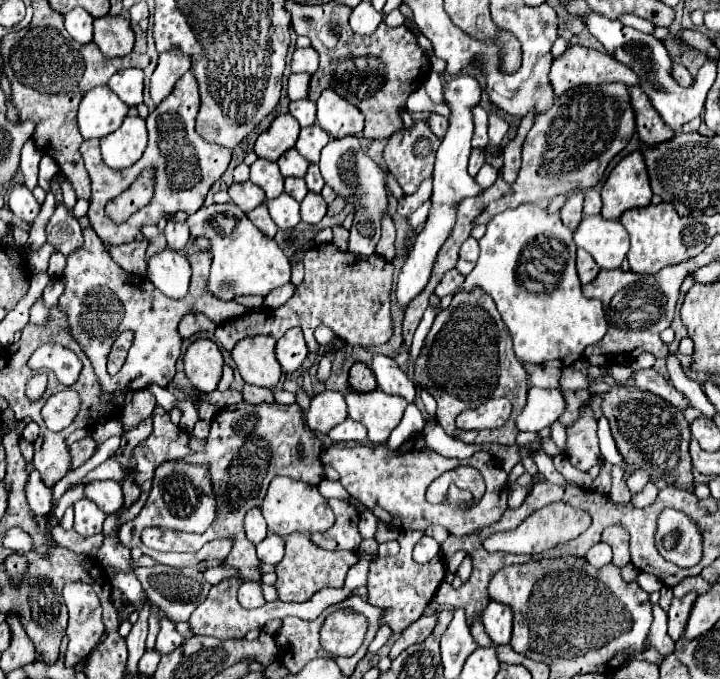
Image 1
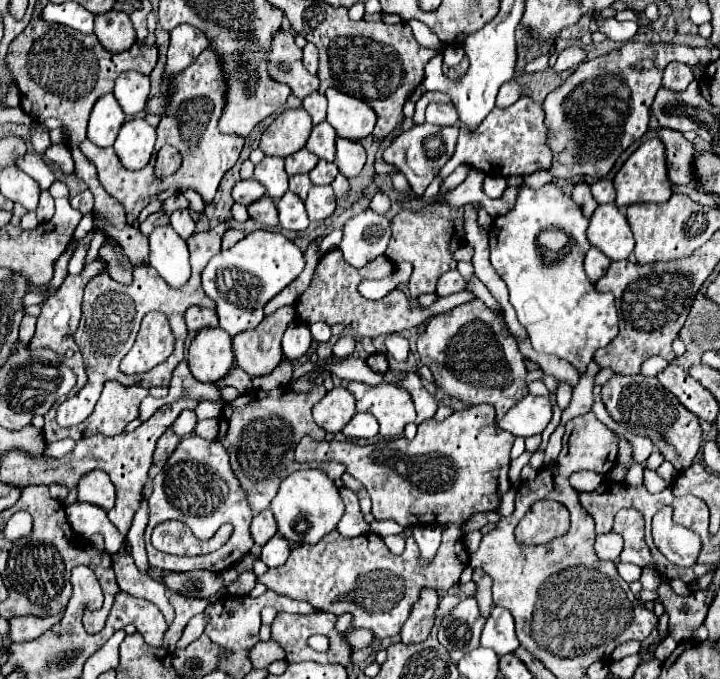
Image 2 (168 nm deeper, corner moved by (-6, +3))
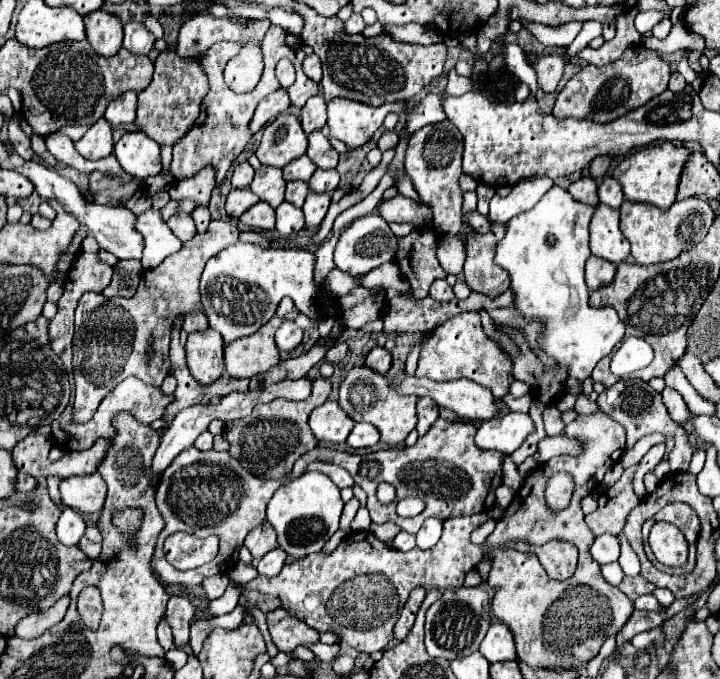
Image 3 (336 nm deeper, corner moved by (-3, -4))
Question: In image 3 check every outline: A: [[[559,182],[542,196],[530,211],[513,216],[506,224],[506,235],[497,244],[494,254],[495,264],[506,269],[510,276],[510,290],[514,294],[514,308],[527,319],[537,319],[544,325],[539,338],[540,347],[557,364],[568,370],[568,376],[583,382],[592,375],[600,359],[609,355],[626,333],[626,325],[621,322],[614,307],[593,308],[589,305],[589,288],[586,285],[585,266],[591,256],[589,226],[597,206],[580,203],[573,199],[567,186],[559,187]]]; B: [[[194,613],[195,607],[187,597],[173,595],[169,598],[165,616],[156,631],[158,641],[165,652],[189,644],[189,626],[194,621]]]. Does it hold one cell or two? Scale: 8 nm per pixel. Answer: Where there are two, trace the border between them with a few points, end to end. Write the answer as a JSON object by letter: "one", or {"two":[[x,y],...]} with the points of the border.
{"A":"one","B":{"two":[[163,618],[170,627],[175,646]]}}

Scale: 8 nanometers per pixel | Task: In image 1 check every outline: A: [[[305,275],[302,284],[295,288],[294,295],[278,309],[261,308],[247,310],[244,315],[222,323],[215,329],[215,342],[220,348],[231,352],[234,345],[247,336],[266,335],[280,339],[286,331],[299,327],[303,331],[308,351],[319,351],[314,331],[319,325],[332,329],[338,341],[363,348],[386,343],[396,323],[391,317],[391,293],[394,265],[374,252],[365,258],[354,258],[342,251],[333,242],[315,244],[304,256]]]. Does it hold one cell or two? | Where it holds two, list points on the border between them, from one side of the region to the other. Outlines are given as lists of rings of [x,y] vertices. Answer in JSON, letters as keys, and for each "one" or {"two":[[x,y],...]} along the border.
{"A":"one"}

